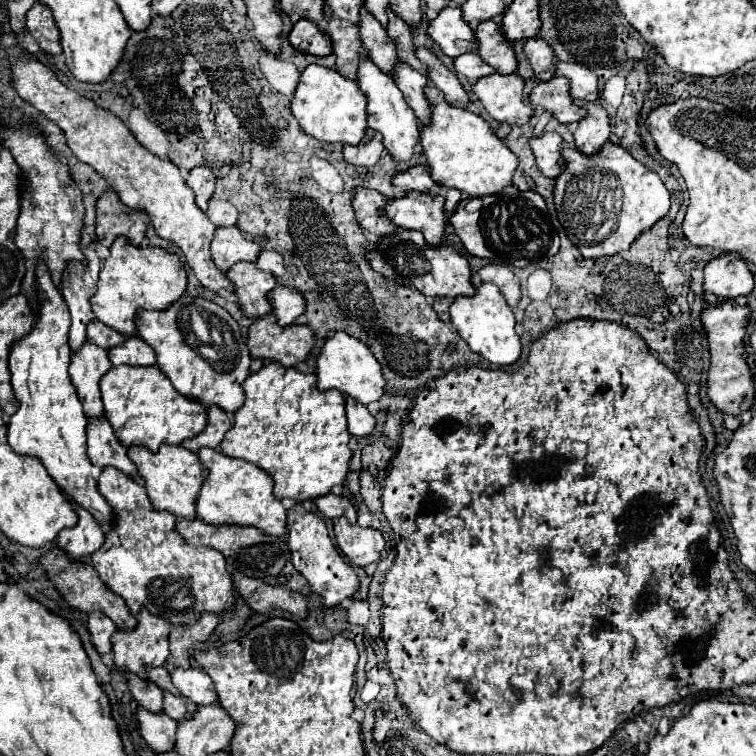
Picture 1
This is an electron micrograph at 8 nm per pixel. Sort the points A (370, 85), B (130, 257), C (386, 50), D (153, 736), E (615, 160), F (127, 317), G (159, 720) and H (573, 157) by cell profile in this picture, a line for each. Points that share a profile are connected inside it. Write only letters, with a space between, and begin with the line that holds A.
A
B F
C
D G
E H

